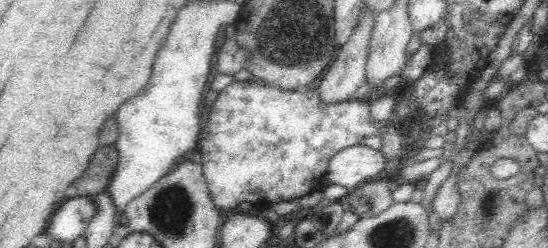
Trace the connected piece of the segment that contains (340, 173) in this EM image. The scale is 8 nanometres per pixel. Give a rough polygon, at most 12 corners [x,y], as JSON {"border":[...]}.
{"border":[[350,146],[332,156],[323,181],[353,189],[385,176],[383,152]]}

